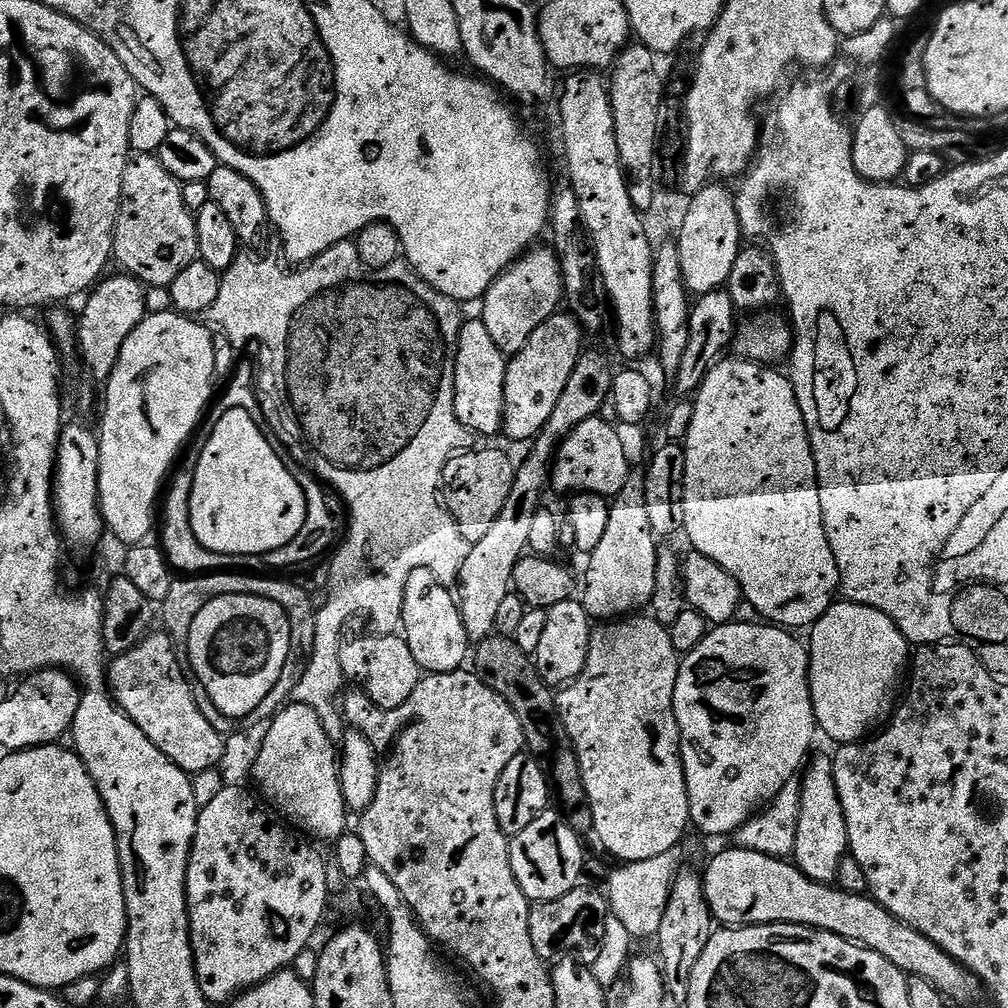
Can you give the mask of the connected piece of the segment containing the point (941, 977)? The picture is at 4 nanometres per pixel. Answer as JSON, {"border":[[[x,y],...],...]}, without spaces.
{"border":[[[731,846],[725,852],[720,852],[708,864],[708,869],[703,869],[704,889],[706,902],[712,911],[713,921],[717,925],[729,928],[752,928],[756,924],[797,924],[798,926],[817,928],[819,931],[828,931],[838,935],[850,943],[860,944],[864,948],[876,951],[882,958],[886,958],[902,973],[917,980],[930,982],[953,1005],[972,1004],[982,996],[980,979],[969,968],[959,964],[950,954],[938,947],[930,938],[922,935],[909,924],[903,924],[894,914],[886,911],[871,895],[855,896],[842,891],[838,886],[819,884],[806,874],[802,874],[795,863],[784,858],[758,854],[754,850],[746,850],[739,846]]]}

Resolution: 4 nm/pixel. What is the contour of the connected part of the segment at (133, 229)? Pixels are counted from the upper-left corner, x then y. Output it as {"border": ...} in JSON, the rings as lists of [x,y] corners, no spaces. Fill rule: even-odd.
{"border":[[[136,154],[129,159],[122,178],[122,198],[120,213],[116,219],[116,229],[112,239],[112,250],[115,263],[120,263],[125,273],[136,277],[141,284],[153,288],[168,288],[198,259],[198,230],[193,209],[188,209],[184,201],[185,185],[181,183],[175,172],[156,154]]]}

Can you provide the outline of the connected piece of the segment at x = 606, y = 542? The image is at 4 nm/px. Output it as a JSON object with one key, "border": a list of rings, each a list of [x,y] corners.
{"border":[[[643,467],[629,471],[625,486],[609,505],[606,531],[595,550],[589,553],[580,601],[591,619],[606,622],[637,613],[653,598],[658,540],[647,515],[645,474]]]}

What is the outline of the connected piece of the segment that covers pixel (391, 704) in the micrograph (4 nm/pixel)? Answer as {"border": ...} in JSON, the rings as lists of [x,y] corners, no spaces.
{"border":[[[384,634],[388,636],[360,636],[357,640],[341,643],[340,661],[345,677],[349,681],[357,680],[359,687],[364,693],[373,700],[380,708],[397,708],[402,706],[414,694],[414,690],[422,679],[422,671],[418,662],[412,655],[410,646],[407,644],[405,637],[400,634]]]}

